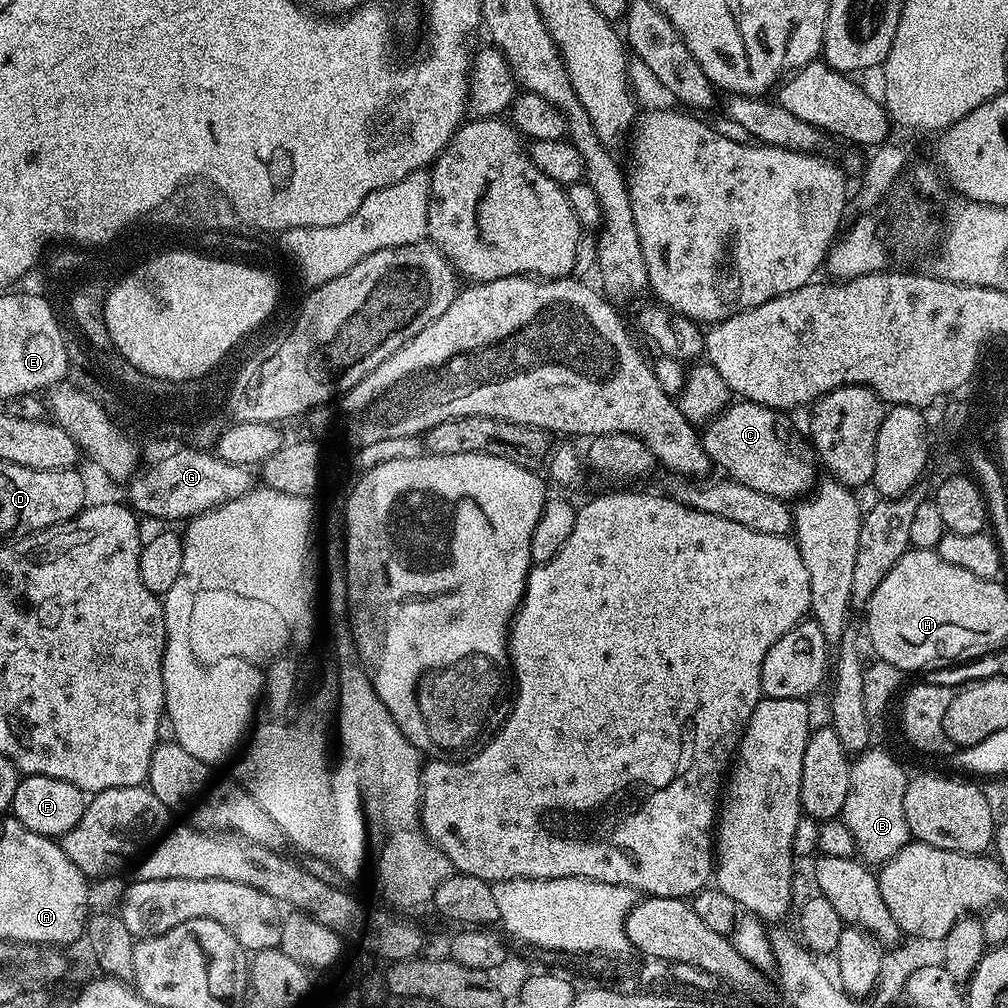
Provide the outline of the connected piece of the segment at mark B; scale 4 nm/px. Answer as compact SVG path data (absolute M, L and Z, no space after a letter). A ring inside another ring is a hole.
M875 746L865 748L851 761L851 766L850 790L846 794L842 819L850 834L854 834L857 853L869 865L883 866L910 842L904 809L910 776L886 749Z

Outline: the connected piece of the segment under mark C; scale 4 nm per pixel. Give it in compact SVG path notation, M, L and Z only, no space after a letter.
M741 399L733 402L719 416L708 421L703 429L702 443L706 454L717 469L725 468L728 471L725 473L742 486L750 486L750 490L762 490L762 494L770 494L785 502L795 501L815 489L818 483L818 457L809 437L805 433L803 436L792 425L788 416L791 415L785 414L779 408L767 408L765 404L756 404L753 400Z

